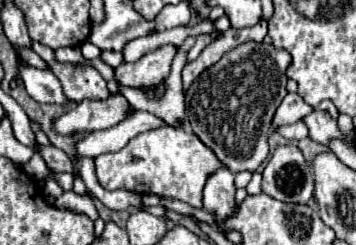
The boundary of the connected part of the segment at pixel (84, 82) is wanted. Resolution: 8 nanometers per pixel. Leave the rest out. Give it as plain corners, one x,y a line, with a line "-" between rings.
31,42
31,50
37,52
49,66
49,70
59,78
63,86
63,94
71,102
81,100
105,100
109,96
107,82
93,66
83,64
63,64
57,62
55,52
39,42

